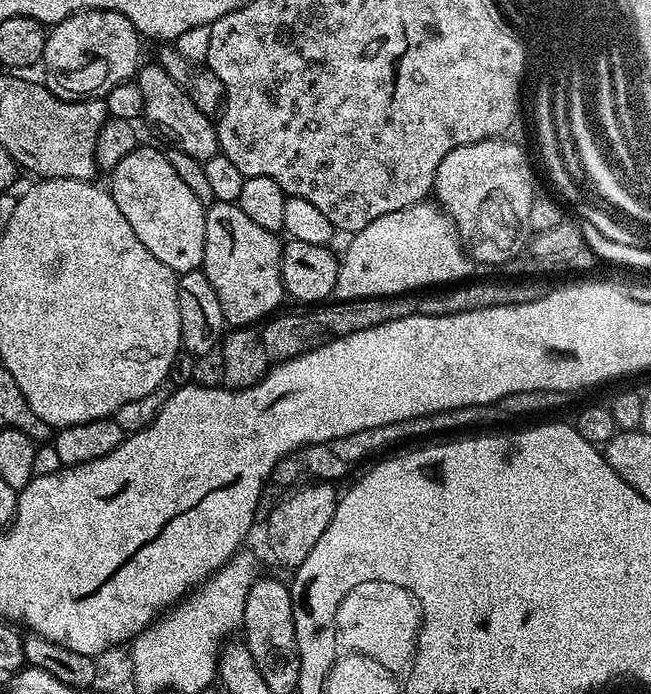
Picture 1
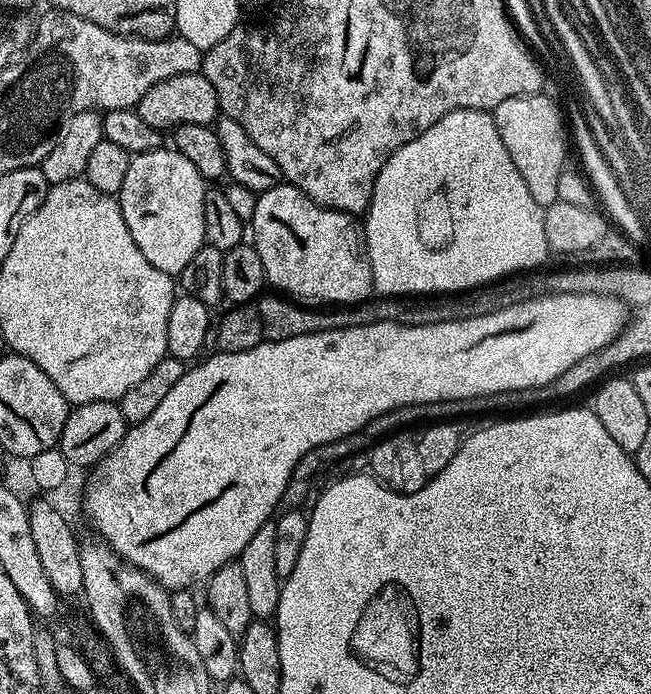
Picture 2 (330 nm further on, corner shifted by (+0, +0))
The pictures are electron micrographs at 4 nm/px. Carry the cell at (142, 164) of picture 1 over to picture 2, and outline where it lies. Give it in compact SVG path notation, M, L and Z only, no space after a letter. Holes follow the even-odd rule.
M161 146L158 150L150 150L146 154L138 154L132 157L130 170L126 170L126 179L122 181L122 190L118 193L118 203L122 210L122 218L126 218L126 226L130 230L130 238L134 238L138 250L142 250L142 254L146 254L146 262L150 262L150 266L158 266L158 270L167 272L169 276L176 278L179 277L180 271L186 266L186 262L190 262L190 258L194 258L194 254L198 254L198 250L206 242L204 238L205 191L205 178L202 174L198 174L198 169L194 166L194 162L190 162L190 158L186 158L181 152L176 151L171 146Z

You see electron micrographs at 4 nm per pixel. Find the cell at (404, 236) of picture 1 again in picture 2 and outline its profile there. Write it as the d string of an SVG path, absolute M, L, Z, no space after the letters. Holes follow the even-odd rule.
M455 108L450 114L446 114L430 130L419 132L406 146L402 146L382 166L378 178L374 182L372 202L368 205L366 219L363 221L362 231L368 245L368 257L372 263L374 284L377 289L384 288L383 295L408 296L411 292L460 292L463 288L475 290L481 286L487 286L501 278L520 274L523 268L536 270L544 259L550 256L550 249L544 233L544 209L530 194L526 182L520 171L514 166L506 146L502 146L502 138L496 129L496 121L493 113L479 108Z

